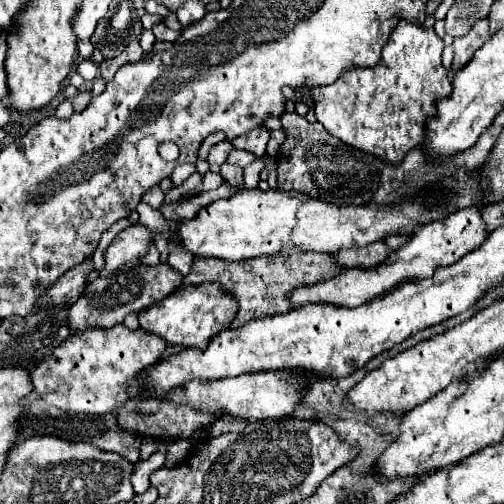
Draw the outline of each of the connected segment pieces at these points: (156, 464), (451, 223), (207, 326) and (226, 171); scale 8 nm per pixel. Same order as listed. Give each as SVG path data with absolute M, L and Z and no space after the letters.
M159 443L156 453L154 453L150 459L140 461L140 463L134 465L132 487L134 487L134 493L136 493L136 495L148 491L148 487L150 487L150 475L164 465L164 455L166 455L167 449L167 443Z
M466 207L456 213L450 213L442 221L434 221L428 225L422 225L406 245L396 249L384 263L380 263L374 269L358 269L358 267L344 267L340 275L334 275L328 281L320 281L316 285L306 285L300 289L290 291L290 303L294 307L306 305L306 303L332 303L336 307L358 307L360 303L366 303L368 299L374 299L376 295L382 295L384 291L396 287L396 283L404 283L404 279L418 279L428 277L436 267L446 267L462 259L466 253L474 251L484 243L486 239L486 225L482 221L480 209Z
M200 283L200 285L182 285L180 289L172 291L172 295L164 297L160 303L138 313L140 327L164 337L170 345L182 347L198 347L204 349L216 331L226 329L236 317L238 303L234 301L232 293L220 287L220 283Z
M222 163L222 169L220 169L220 175L226 183L230 183L232 187L244 187L244 179L242 179L242 167L236 167L236 165L230 165L230 163Z

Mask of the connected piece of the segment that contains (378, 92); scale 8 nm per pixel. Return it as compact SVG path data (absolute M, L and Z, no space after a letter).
M402 19L392 31L390 41L386 43L376 67L350 69L336 83L312 89L316 119L330 135L342 139L342 143L358 147L360 151L380 157L386 163L398 165L410 149L418 147L424 141L426 121L428 117L436 115L436 101L448 97L452 91L448 71L442 67L442 49L444 41L434 33L434 29L422 29L422 25Z

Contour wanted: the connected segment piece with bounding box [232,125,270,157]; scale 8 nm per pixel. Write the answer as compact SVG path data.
M256 127L252 129L248 135L240 135L232 141L232 145L236 149L244 149L244 151L250 151L254 153L256 157L264 155L266 153L266 145L268 145L268 139L270 139L270 131L266 127Z

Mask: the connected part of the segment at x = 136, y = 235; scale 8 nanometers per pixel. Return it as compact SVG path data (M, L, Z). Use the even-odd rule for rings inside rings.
M136 223L128 227L106 249L104 267L100 271L100 277L110 275L112 271L120 269L124 263L138 263L138 259L148 251L150 245L152 245L152 233L144 225Z

